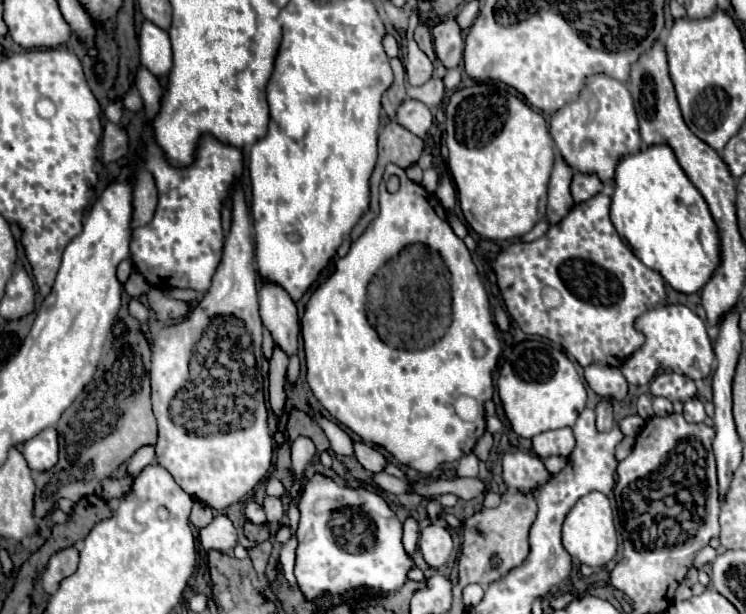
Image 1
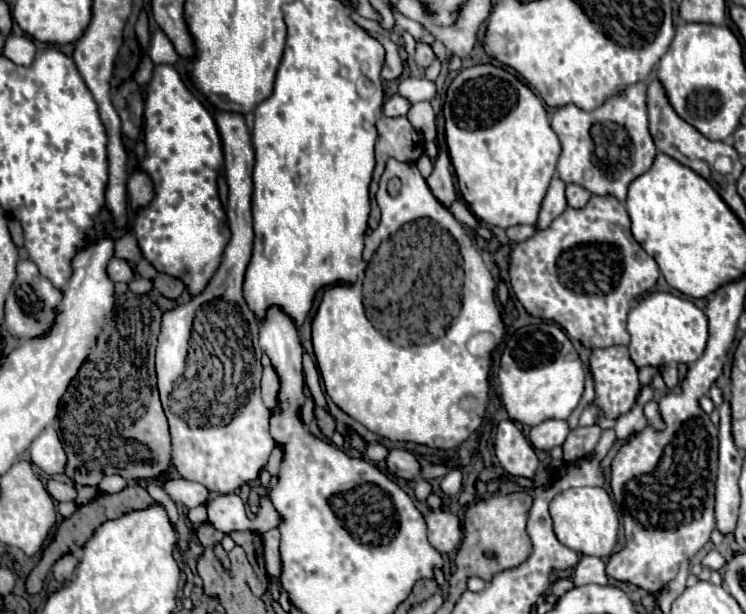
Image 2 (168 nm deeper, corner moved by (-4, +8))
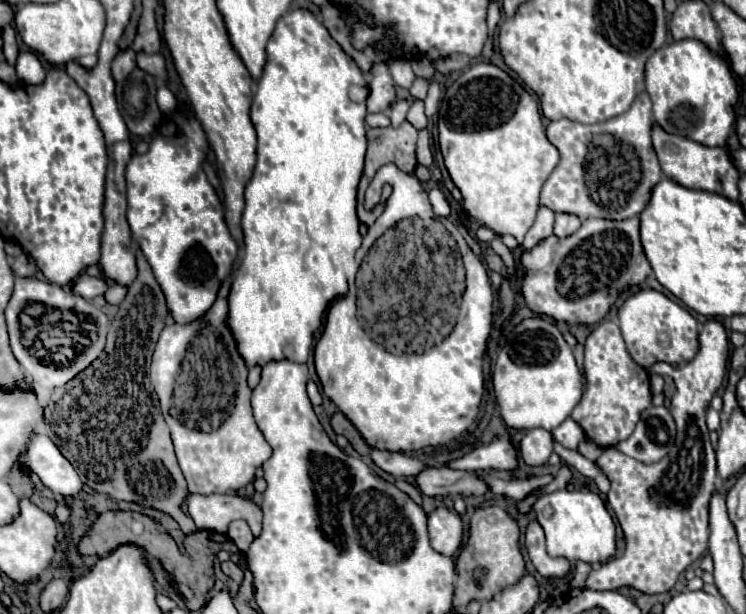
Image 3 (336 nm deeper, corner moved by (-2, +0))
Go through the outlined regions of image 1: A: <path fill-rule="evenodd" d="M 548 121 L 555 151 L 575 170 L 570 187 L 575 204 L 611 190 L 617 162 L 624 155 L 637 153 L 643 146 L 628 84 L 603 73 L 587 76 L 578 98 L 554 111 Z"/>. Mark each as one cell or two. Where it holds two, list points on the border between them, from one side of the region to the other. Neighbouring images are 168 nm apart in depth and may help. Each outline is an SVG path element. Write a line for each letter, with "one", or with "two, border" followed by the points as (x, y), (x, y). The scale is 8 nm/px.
A: two, border (575, 171), (594, 172), (607, 189)

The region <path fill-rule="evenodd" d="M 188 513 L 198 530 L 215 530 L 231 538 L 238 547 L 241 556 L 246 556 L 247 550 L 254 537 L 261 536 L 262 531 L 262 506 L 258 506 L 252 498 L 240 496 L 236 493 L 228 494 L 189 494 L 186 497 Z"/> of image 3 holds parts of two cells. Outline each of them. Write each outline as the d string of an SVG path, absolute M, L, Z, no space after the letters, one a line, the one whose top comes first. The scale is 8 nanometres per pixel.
M236 493L189 494L185 501L198 530L215 530L226 534L232 521L245 519L249 522L254 537L261 536L262 506L258 506L252 498Z
M236 519L228 525L226 535L231 538L231 541L238 547L238 552L241 556L246 556L247 550L253 543L254 535L249 528L249 522L245 519Z

